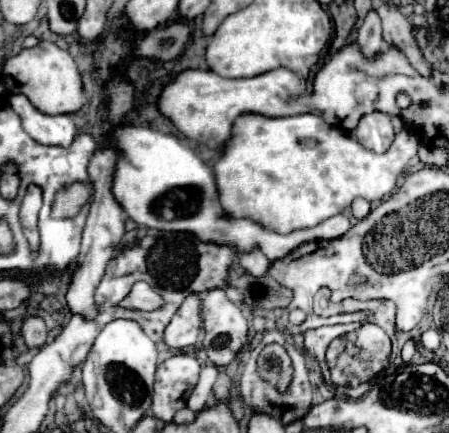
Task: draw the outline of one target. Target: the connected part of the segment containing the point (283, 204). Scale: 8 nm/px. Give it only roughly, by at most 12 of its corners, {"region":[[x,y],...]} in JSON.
{"region":[[239,115],[213,171],[229,215],[277,233],[389,197],[383,155],[319,115]]}

